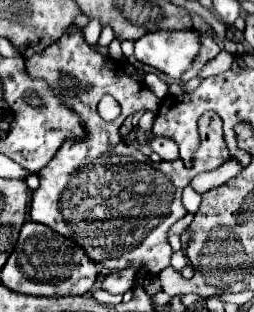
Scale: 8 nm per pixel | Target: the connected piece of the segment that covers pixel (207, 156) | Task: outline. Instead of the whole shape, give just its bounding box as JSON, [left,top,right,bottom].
[25,24,229,274]

